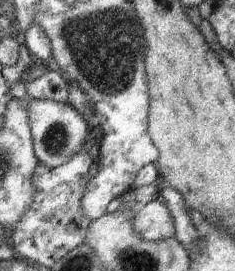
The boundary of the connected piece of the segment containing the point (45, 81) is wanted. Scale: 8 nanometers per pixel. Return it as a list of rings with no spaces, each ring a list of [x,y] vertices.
[[[48,71],[34,81],[26,81],[26,93],[35,100],[66,102],[68,99],[68,79],[56,71]]]

